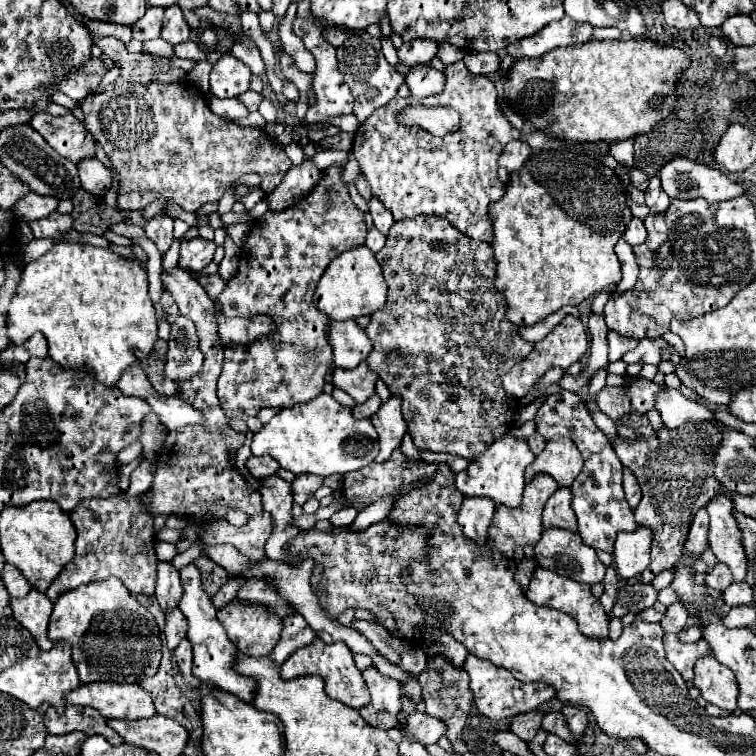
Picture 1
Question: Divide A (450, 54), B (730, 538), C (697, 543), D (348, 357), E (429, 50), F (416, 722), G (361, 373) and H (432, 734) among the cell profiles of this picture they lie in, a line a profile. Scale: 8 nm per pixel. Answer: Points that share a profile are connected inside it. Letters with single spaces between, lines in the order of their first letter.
A
B
C
D
E
F H
G

